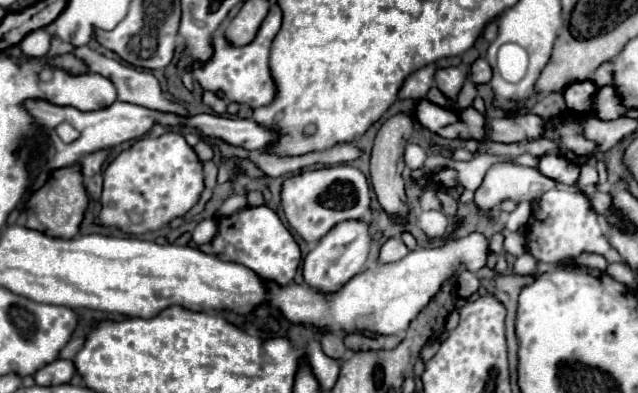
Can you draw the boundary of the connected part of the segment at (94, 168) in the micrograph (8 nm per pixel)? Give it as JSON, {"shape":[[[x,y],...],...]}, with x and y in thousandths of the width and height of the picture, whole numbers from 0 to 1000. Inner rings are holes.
{"shape":[[[158,384],[158,389],[143,389],[143,394],[133,394],[127,410],[124,410],[124,430],[130,440],[130,450],[146,450],[149,440],[158,435],[158,420],[165,410],[171,384]]]}

